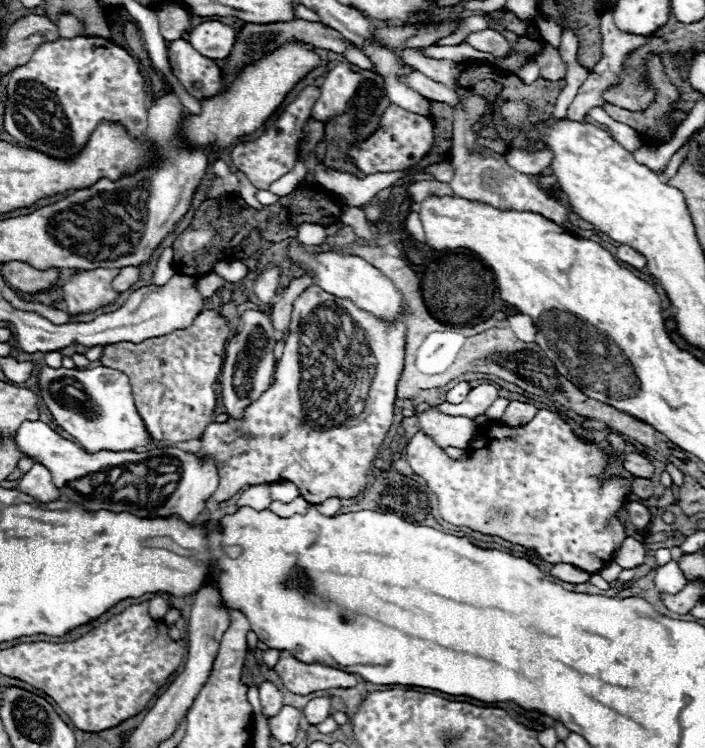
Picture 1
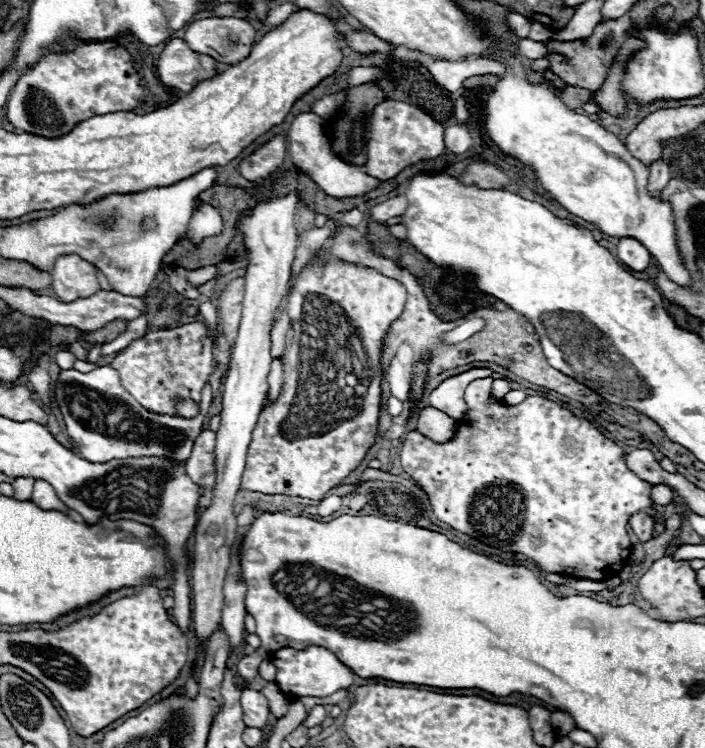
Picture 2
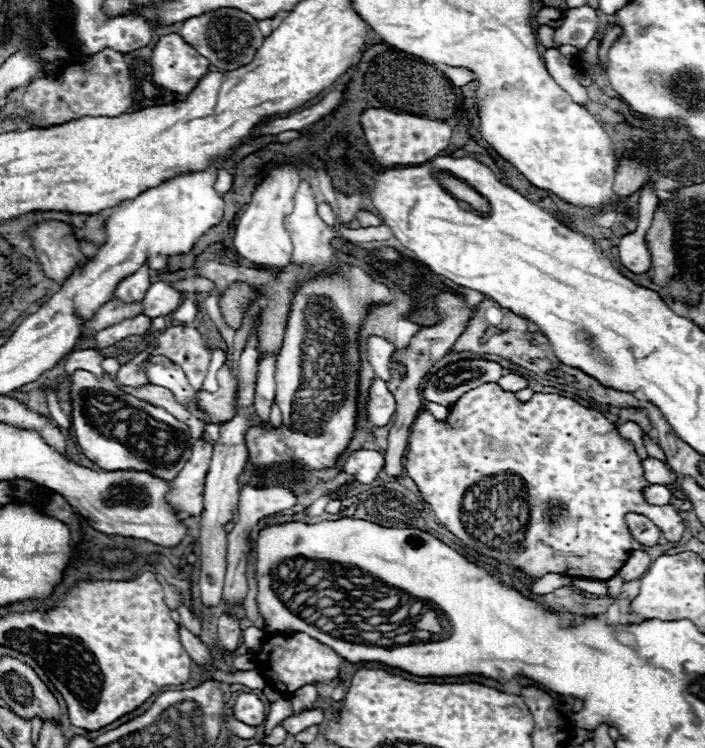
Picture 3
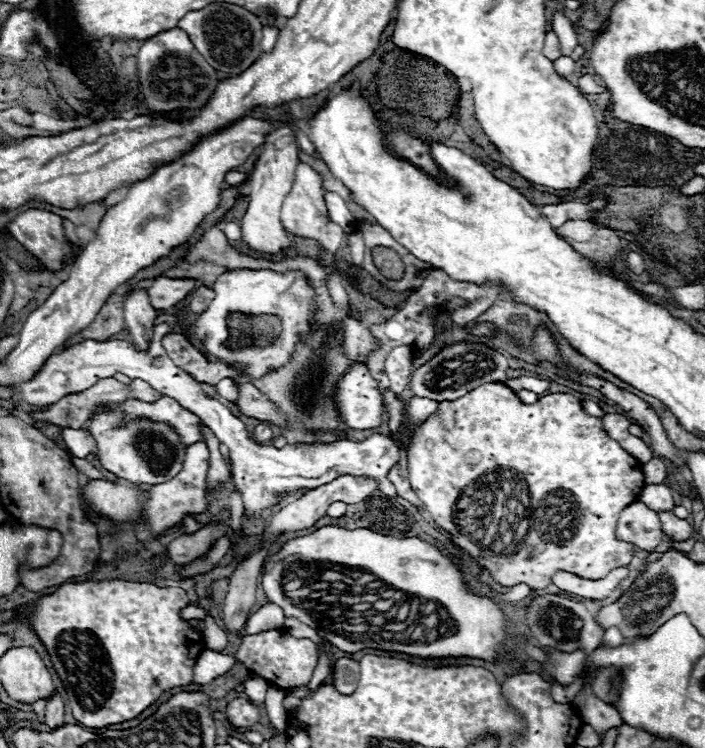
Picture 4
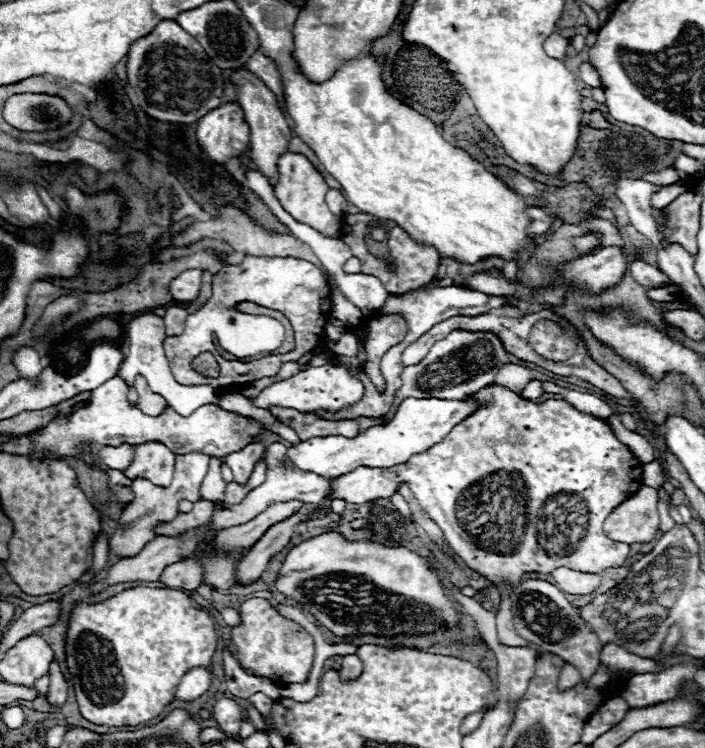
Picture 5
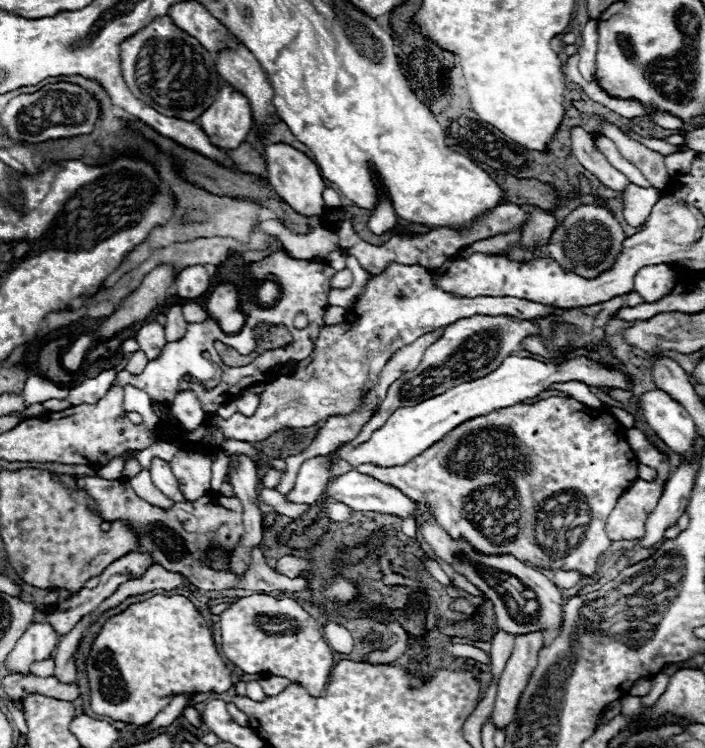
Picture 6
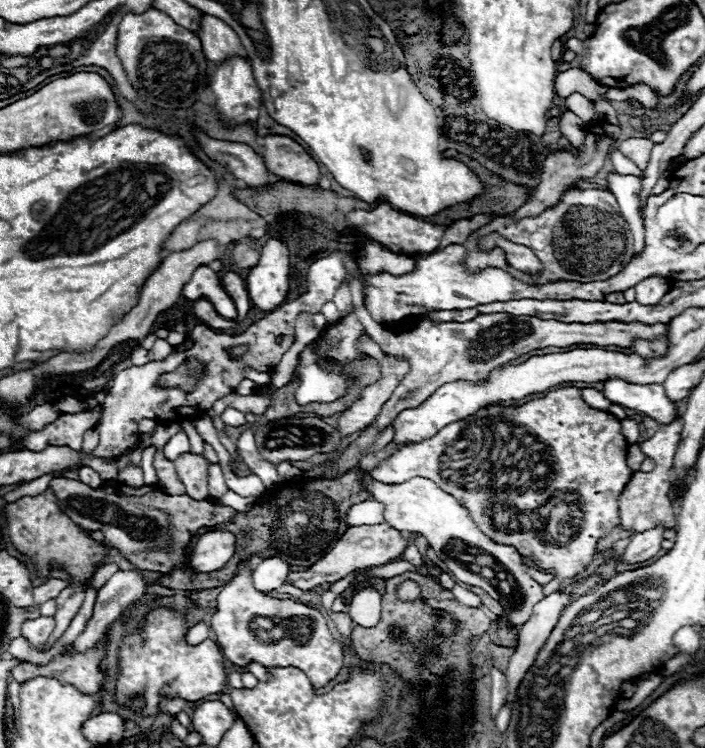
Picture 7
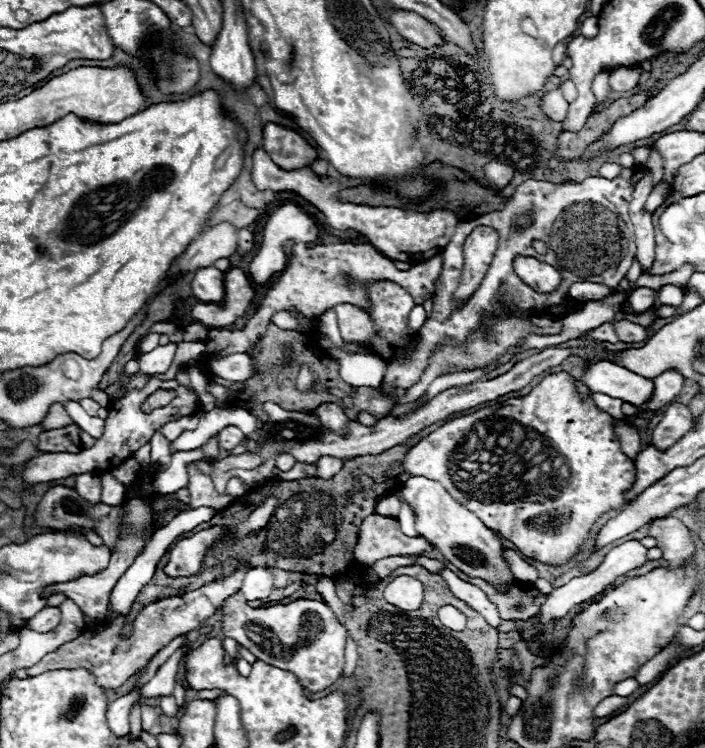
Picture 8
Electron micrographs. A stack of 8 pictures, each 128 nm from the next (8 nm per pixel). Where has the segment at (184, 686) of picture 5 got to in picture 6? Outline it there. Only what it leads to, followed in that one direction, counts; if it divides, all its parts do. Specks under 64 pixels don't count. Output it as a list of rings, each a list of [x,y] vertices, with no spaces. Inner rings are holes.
[[[174,696],[174,700],[162,712],[158,712],[156,718],[150,724],[146,724],[144,730],[150,732],[150,730],[158,730],[158,728],[170,726],[182,714],[182,710],[184,710],[186,704],[188,704],[188,698],[186,696]]]

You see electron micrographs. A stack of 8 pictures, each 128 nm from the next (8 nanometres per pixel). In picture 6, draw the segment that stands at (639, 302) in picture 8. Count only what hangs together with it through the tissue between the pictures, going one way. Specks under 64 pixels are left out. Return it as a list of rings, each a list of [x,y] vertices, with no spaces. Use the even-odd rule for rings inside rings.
[[[664,264],[644,266],[634,278],[634,292],[638,292],[644,302],[656,302],[662,296],[668,296],[674,290],[676,282],[678,274],[672,268]]]

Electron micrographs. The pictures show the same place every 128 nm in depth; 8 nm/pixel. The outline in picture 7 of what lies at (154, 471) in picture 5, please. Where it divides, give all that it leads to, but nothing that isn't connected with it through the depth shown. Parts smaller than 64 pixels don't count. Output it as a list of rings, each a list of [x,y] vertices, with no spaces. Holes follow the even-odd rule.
[[[158,450],[158,452],[154,454],[153,466],[156,468],[160,486],[162,486],[162,490],[164,490],[168,496],[182,496],[182,494],[186,494],[184,484],[182,484],[182,482],[178,480],[178,476],[176,476],[174,462],[168,460],[162,450]]]

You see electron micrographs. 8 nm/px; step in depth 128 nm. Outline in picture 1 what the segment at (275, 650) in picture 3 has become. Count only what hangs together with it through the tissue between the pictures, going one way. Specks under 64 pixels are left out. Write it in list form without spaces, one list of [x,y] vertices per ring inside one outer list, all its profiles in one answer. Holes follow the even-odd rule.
[[[286,650],[280,652],[276,674],[288,692],[302,694],[302,696],[318,690],[330,690],[330,688],[352,688],[358,684],[356,674],[320,662],[312,662],[312,664],[300,662]]]

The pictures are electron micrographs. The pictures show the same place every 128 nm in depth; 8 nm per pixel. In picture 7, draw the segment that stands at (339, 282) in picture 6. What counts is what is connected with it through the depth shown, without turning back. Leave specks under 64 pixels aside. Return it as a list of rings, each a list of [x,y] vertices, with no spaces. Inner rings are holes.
[[[348,286],[338,288],[338,294],[334,298],[334,304],[336,304],[336,308],[338,308],[338,312],[340,312],[342,318],[352,312],[352,302],[350,302],[350,290],[348,290]]]

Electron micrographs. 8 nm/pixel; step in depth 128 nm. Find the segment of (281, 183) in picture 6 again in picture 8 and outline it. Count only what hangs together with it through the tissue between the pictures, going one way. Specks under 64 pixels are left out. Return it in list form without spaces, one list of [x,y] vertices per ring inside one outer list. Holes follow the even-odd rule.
[[[268,122],[264,126],[262,148],[280,168],[286,170],[310,166],[318,156],[318,150],[304,136],[300,136],[300,132],[276,122]]]

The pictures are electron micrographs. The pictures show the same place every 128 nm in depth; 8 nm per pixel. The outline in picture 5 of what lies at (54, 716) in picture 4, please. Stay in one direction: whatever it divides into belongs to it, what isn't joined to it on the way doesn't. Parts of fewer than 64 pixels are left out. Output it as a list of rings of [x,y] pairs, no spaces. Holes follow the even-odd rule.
[[[52,660],[50,664],[50,692],[48,692],[48,700],[52,704],[62,706],[68,698],[68,682],[60,672],[60,666],[56,660]]]

